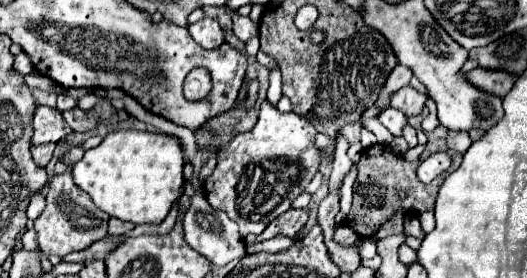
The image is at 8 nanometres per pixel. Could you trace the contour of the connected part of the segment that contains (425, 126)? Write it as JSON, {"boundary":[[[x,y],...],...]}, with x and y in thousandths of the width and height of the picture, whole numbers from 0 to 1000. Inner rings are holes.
{"boundary":[[[810,353],[808,381],[814,388],[814,414],[801,439],[801,464],[808,475],[824,468],[833,450],[833,432],[829,424],[829,392],[825,367],[816,353]]]}

